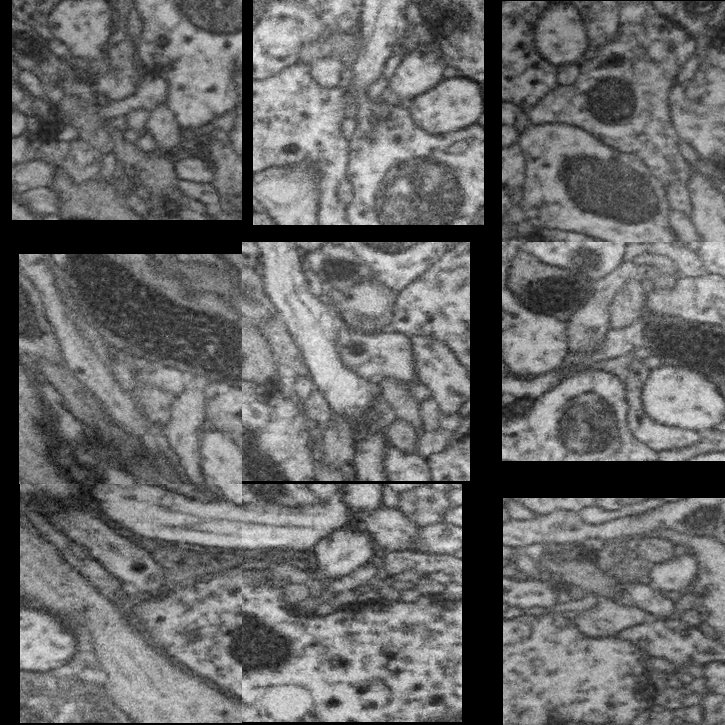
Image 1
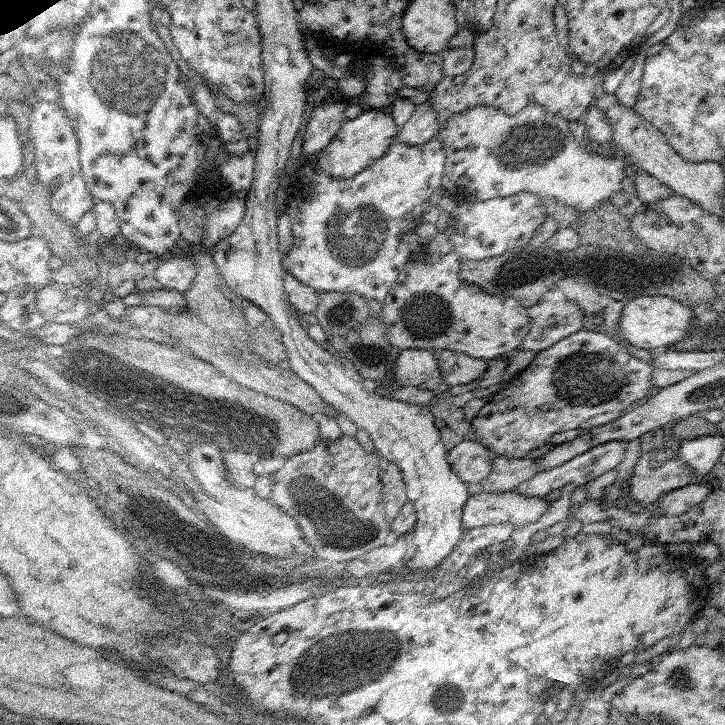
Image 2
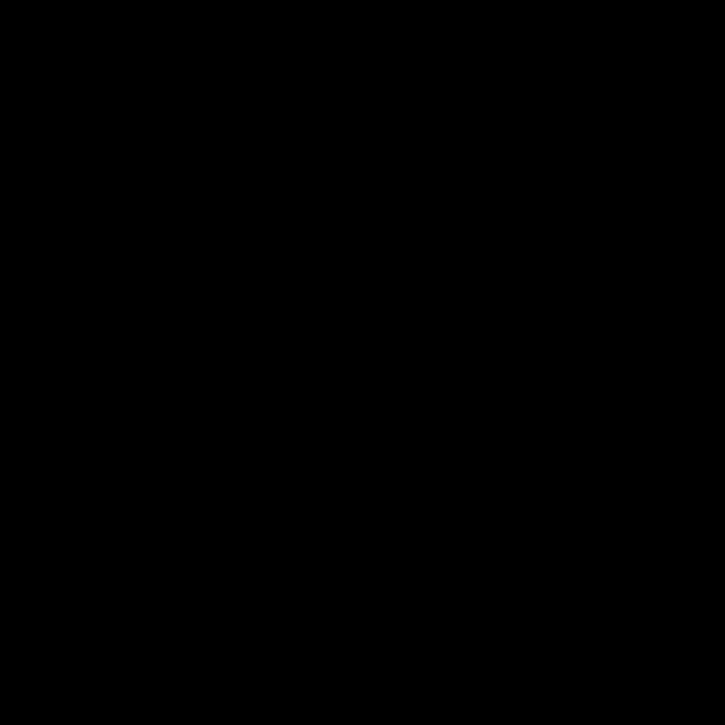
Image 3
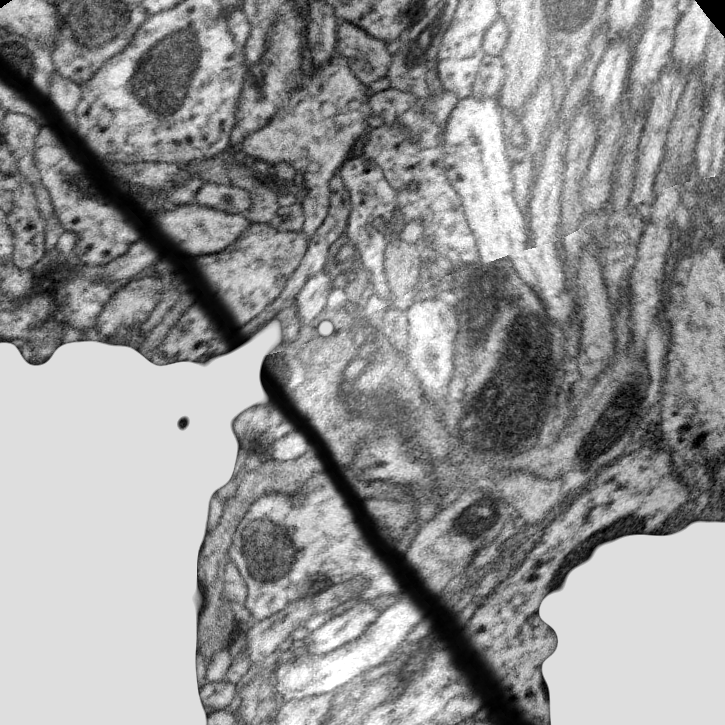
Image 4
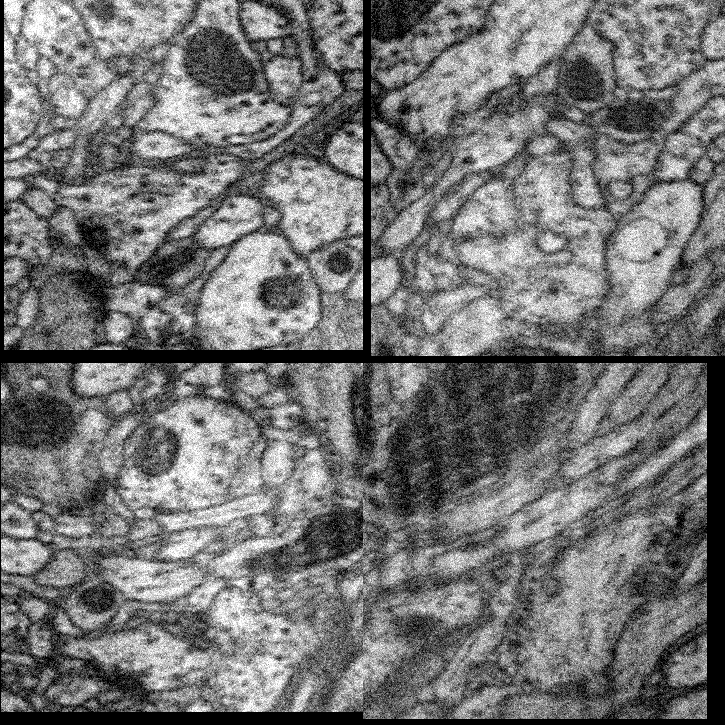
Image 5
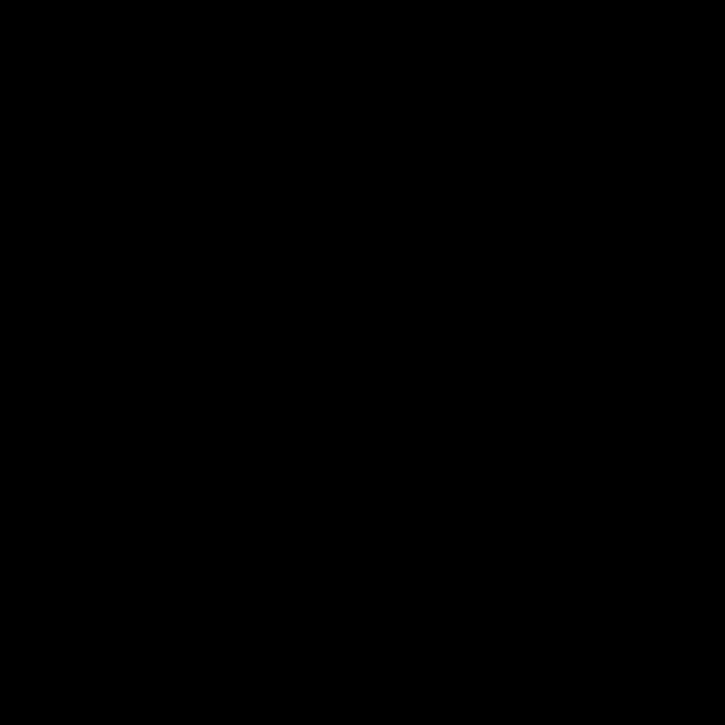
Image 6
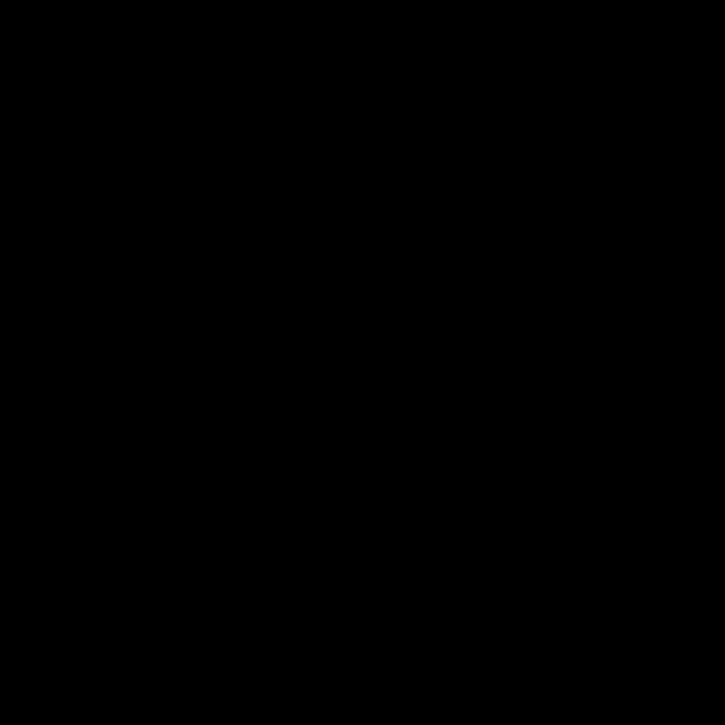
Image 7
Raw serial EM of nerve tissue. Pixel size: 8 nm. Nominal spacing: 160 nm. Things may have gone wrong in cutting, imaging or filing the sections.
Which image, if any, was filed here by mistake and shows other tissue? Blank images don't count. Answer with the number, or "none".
none

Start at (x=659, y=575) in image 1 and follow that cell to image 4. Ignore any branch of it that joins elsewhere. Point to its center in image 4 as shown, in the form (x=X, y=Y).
(x=299, y=677)

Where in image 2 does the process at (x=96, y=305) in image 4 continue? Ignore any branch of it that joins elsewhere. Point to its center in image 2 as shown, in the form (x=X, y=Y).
(x=518, y=57)

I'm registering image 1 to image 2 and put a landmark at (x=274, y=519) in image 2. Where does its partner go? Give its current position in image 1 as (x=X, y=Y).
(x=224, y=448)

